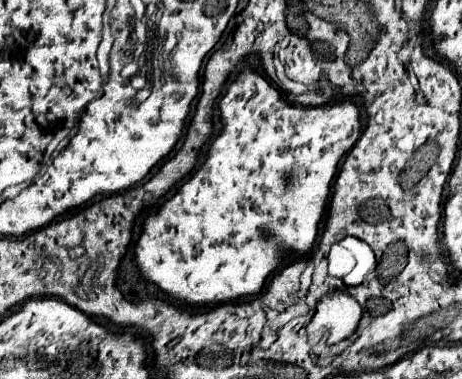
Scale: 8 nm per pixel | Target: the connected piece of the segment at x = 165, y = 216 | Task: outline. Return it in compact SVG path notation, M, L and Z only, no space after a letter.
M253 67L241 69L235 81L227 85L219 101L219 115L223 129L211 139L205 163L189 173L177 193L157 211L147 213L135 243L139 275L189 307L257 297L267 277L283 265L289 255L311 253L317 243L319 223L325 215L337 165L361 135L359 107L353 101L321 107L293 107L285 103L279 91Z

